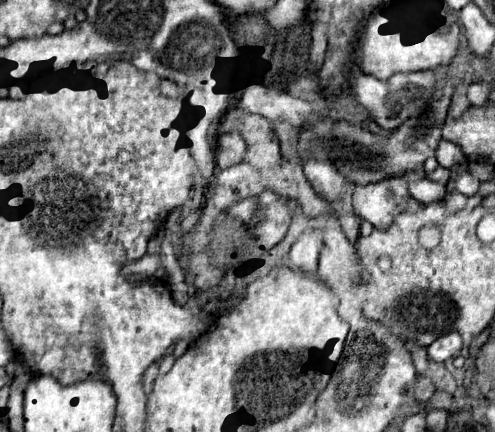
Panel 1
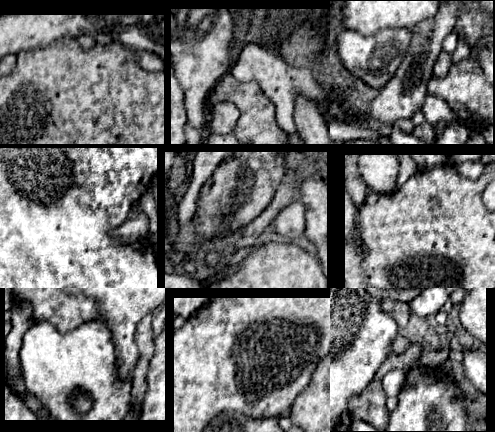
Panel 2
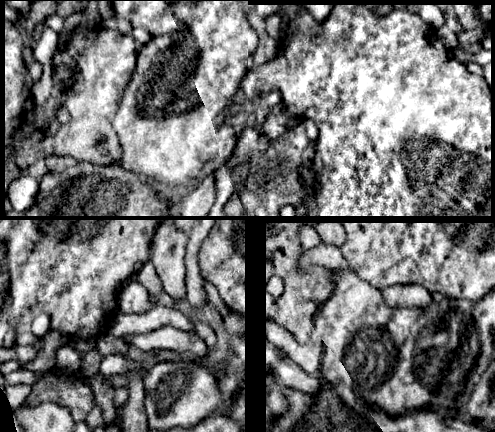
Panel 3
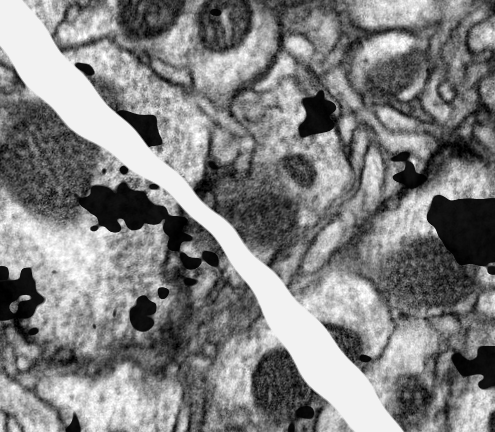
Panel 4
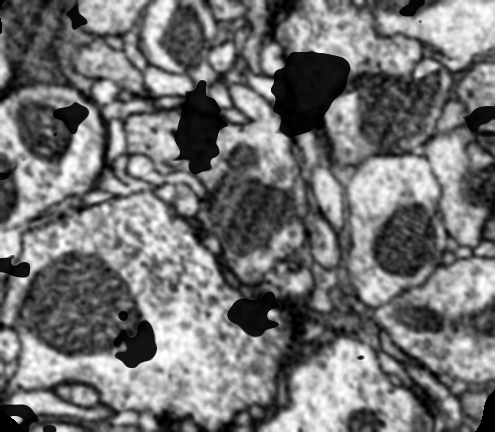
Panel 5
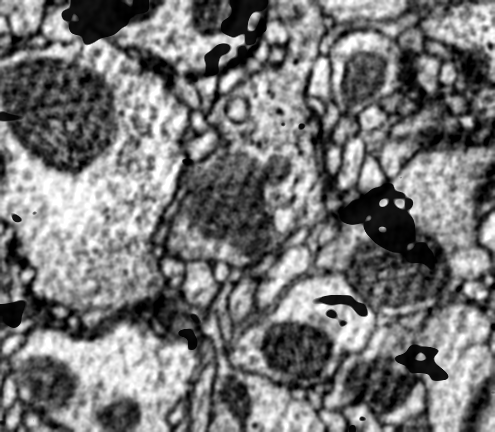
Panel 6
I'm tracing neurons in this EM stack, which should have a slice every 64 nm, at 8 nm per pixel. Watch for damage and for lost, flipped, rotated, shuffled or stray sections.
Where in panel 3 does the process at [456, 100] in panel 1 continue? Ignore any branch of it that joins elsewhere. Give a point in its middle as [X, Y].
[102, 393]

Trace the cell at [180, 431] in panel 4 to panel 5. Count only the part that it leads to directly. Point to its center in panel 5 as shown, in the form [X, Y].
[389, 363]

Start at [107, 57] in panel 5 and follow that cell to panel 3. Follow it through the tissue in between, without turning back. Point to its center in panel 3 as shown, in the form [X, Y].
[278, 404]

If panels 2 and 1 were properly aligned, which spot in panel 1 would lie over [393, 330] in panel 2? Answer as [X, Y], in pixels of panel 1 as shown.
[410, 375]

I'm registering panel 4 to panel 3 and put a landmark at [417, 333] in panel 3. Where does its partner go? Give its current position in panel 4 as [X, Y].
[171, 29]

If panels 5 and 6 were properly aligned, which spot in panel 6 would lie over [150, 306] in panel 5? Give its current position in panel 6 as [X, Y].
[99, 177]

